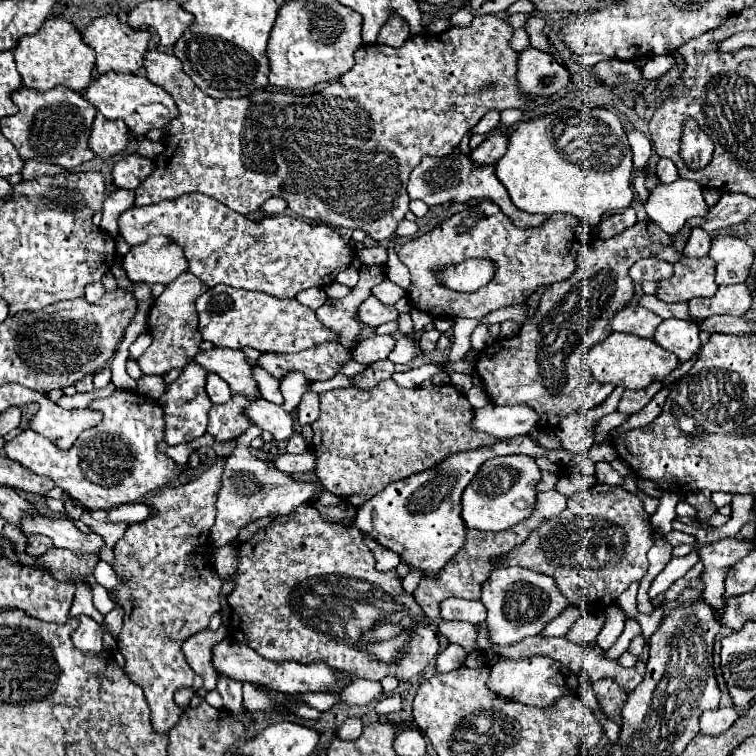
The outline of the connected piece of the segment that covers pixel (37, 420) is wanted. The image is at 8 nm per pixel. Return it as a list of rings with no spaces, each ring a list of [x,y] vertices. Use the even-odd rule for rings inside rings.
[[[39,394],[39,404],[39,410],[29,420],[29,428],[59,444],[59,448],[71,448],[83,430],[93,428],[101,420],[99,412],[89,412],[89,408],[63,410],[43,394]]]

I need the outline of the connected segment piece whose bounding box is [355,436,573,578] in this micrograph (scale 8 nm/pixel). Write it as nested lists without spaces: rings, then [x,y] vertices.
[[[519,436],[505,442],[497,442],[493,448],[479,448],[471,452],[461,452],[455,456],[449,456],[443,460],[443,464],[431,468],[429,472],[419,472],[415,476],[409,476],[407,480],[391,482],[385,490],[381,490],[377,496],[367,500],[357,510],[355,526],[375,542],[379,542],[383,548],[393,550],[399,554],[401,562],[405,562],[411,570],[419,568],[423,576],[433,578],[443,564],[447,564],[455,552],[463,546],[465,540],[465,528],[463,520],[459,516],[459,496],[463,494],[463,486],[467,486],[479,466],[501,454],[529,454],[529,456],[547,456],[549,462],[555,464],[569,464],[573,458],[569,452],[563,450],[545,450],[539,444],[535,444],[529,436]]]

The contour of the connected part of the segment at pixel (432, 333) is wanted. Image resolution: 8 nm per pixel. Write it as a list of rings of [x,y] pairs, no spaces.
[[[425,330],[425,332],[419,336],[419,346],[423,348],[423,352],[431,352],[431,350],[435,350],[439,336],[441,336],[439,330]]]

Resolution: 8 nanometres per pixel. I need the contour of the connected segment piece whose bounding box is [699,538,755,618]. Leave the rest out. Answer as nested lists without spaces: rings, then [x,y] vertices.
[[[725,538],[715,544],[699,548],[701,562],[705,566],[701,574],[701,580],[705,582],[703,600],[707,600],[707,604],[713,608],[717,618],[723,614],[723,606],[725,606],[723,604],[723,594],[725,594],[723,580],[725,580],[727,568],[731,568],[731,564],[741,560],[753,548],[755,548],[753,542],[739,542],[733,538]]]

